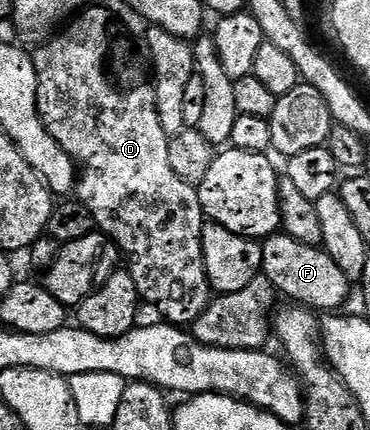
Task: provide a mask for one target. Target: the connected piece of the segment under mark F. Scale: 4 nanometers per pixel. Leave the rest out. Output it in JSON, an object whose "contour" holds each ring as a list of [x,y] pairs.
{"contour":[[[285,234],[267,236],[261,245],[261,275],[270,279],[275,293],[282,295],[283,292],[290,299],[287,301],[322,314],[330,314],[341,309],[338,307],[349,298],[352,281],[346,277],[344,270],[340,270],[340,266],[336,266],[325,248],[304,246],[304,242],[296,242],[296,238]]]}

